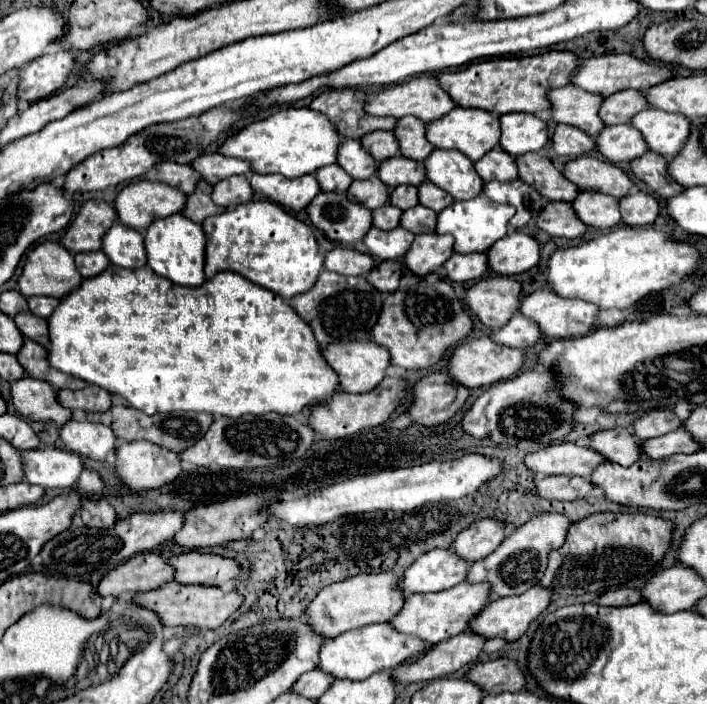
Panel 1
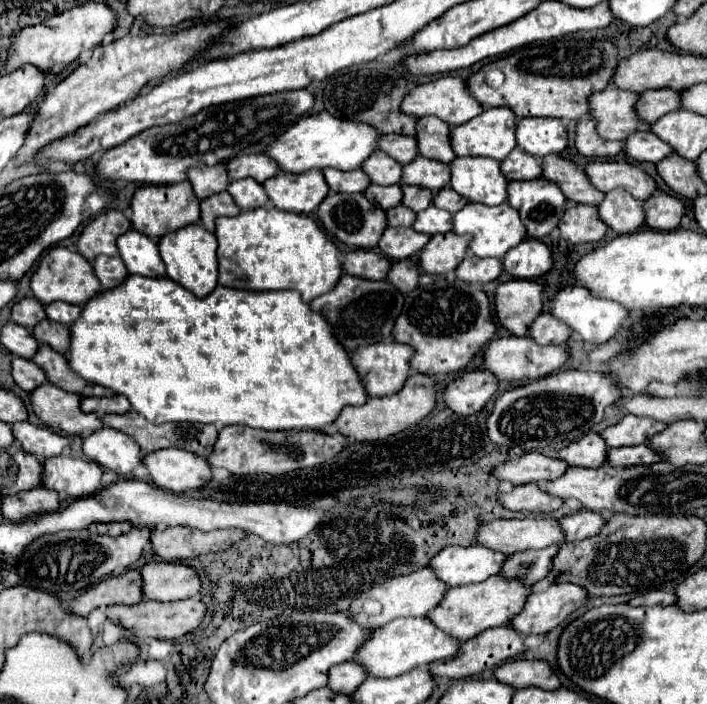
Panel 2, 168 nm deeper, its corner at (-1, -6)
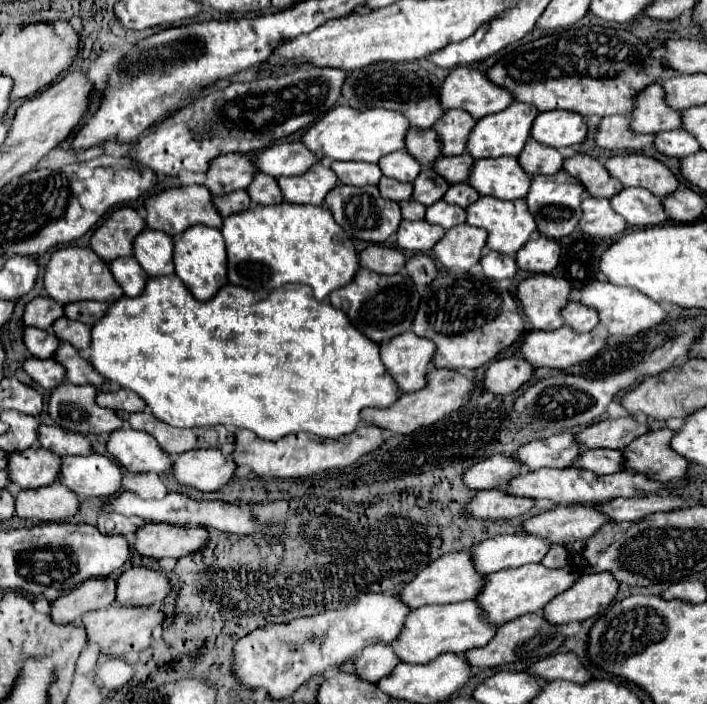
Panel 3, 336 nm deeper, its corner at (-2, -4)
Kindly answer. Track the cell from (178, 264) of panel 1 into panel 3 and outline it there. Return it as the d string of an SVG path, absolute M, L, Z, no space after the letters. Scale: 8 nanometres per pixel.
M194 225L174 237L174 269L182 283L190 289L190 293L198 301L206 301L214 297L218 287L226 283L226 247L222 241L222 233L216 227Z

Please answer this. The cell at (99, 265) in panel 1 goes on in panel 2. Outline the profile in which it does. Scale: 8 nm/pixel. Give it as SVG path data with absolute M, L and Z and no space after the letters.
M97 257L93 261L95 273L103 285L103 289L113 289L117 285L121 285L127 279L127 271L125 271L125 263L121 263L121 257Z

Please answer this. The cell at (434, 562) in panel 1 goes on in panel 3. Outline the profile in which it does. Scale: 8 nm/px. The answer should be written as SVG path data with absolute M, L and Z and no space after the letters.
M498 535L472 547L470 557L480 575L540 563L548 553L548 541L532 535Z

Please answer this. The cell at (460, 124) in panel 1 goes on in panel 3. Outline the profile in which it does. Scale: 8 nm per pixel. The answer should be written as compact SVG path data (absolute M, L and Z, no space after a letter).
M514 101L504 111L494 113L494 115L486 115L486 117L478 119L476 125L474 125L474 129L468 135L466 153L470 153L470 157L474 157L474 159L502 157L502 155L518 157L518 153L522 151L526 139L530 137L530 125L532 125L532 121L534 121L536 115L538 115L538 109L534 109L532 105Z

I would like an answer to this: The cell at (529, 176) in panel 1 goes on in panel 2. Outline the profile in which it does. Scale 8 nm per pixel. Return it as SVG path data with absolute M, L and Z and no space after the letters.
M547 155L543 159L543 177L555 181L569 201L599 205L605 199L605 193L595 191L595 187L589 183L585 169L573 163L571 159L563 159L559 155Z

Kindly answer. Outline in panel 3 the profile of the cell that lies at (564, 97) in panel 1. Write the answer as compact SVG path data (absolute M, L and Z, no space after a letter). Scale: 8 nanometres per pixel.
M658 83L644 87L634 97L634 111L630 131L634 133L658 133L680 129L680 111L670 109L664 103L664 89Z

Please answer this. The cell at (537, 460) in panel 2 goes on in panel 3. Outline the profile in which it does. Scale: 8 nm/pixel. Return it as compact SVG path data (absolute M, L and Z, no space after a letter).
M494 455L490 459L484 459L472 465L466 471L464 481L470 489L476 489L476 491L504 489L506 483L512 477L518 477L522 471L526 471L526 467L520 465L514 455Z

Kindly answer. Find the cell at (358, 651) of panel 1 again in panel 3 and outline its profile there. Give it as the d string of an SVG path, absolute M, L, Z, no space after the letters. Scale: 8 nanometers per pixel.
M474 601L450 603L450 605L426 605L408 613L400 635L392 641L392 649L402 663L426 665L442 653L462 655L468 649L486 645L494 637L494 627L486 625L478 617L478 605Z

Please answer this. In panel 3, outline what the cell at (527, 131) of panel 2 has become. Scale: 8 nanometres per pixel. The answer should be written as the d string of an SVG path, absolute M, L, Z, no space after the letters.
M546 111L536 115L530 137L542 145L560 149L560 147L582 143L586 137L586 131L588 131L588 125L584 123L582 117L578 117L578 113Z

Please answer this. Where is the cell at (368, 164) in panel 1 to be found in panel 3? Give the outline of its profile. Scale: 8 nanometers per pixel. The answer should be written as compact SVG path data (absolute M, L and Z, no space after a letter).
M406 151L388 153L378 161L378 165L382 175L402 183L412 183L420 173L420 163L414 161L414 157L410 157Z

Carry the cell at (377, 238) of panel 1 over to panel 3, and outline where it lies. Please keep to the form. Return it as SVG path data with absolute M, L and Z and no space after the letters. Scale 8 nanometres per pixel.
M402 221L396 231L396 247L404 253L426 253L440 239L444 231L438 225L426 221Z

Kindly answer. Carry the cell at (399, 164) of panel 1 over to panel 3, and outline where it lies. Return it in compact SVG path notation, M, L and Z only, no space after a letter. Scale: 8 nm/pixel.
M462 153L458 157L438 157L432 165L432 169L446 179L450 185L454 183L462 183L466 181L468 173L470 173L470 165L474 163L474 159L468 153Z

